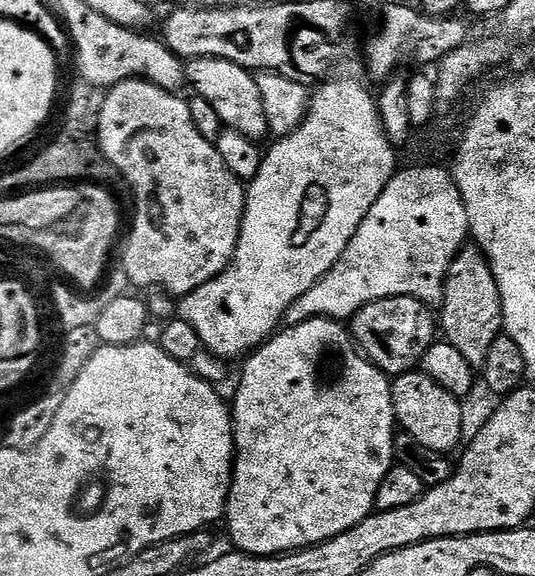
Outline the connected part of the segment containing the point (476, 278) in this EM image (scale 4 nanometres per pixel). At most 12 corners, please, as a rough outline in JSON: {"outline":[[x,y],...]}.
{"outline":[[480,247],[449,262],[439,331],[471,366],[503,333],[499,285]]}

